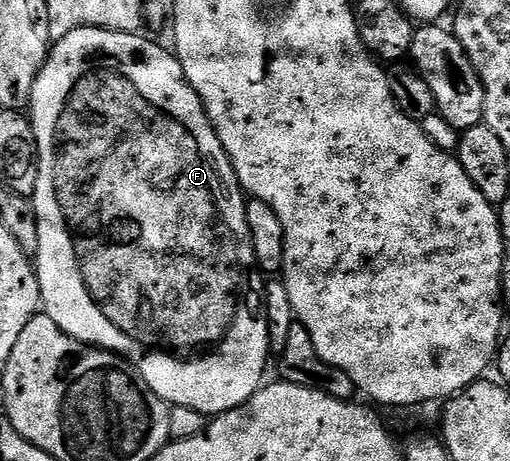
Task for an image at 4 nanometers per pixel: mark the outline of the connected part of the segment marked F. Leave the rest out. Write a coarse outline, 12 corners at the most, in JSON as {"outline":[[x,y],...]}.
{"outline":[[174,54],[33,85],[42,310],[171,407],[273,351],[244,189]]}

